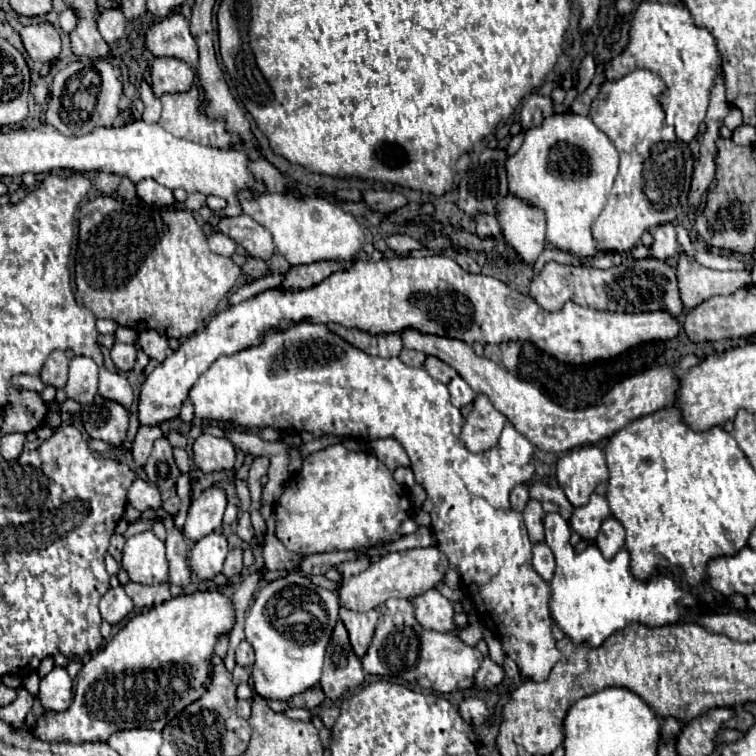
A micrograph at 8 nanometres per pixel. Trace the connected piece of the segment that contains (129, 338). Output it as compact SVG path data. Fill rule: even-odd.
M118 327L114 337L116 337L118 343L130 343L130 345L134 345L136 339L138 339L138 335L132 329L128 329L128 327Z

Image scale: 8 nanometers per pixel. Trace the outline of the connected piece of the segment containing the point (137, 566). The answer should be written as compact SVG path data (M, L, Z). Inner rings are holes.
M152 531L128 537L120 565L134 583L156 585L168 581L166 547Z

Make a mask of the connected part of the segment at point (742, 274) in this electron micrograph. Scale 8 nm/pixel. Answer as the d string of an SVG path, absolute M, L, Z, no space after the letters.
M682 253L678 259L676 275L680 297L686 309L694 309L700 305L700 301L706 301L714 295L732 295L736 289L752 283L748 271L714 271L702 267L686 253Z

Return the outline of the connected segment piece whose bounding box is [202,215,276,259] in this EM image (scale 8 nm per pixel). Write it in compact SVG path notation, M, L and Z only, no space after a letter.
M248 215L222 217L218 223L204 221L202 229L204 229L206 237L210 237L216 231L232 237L254 259L270 259L276 251L272 235L262 225L258 225L254 219L250 219Z

